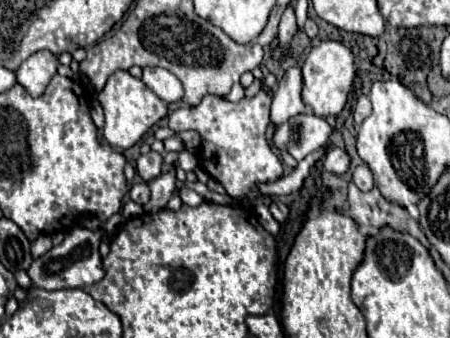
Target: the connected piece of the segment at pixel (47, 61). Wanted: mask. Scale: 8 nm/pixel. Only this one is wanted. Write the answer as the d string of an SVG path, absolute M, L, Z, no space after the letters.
M41 50L35 52L33 56L29 56L17 70L17 82L33 96L41 96L47 88L47 84L51 82L53 74L57 72L57 58L49 52L49 50Z

